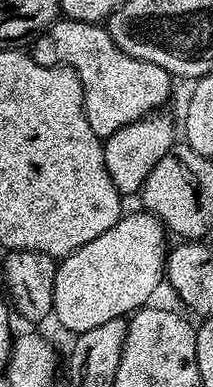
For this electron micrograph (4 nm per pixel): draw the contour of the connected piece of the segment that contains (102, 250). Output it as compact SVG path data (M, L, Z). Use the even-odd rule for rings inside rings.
M147 211L139 212L125 212L120 221L114 223L114 227L110 227L110 231L102 231L98 239L90 239L90 243L78 247L57 264L52 313L60 320L62 328L69 329L69 334L91 331L93 327L99 327L101 323L110 323L110 319L127 318L137 309L145 308L151 302L148 300L155 295L160 281L162 285L165 280L166 230L154 214Z

